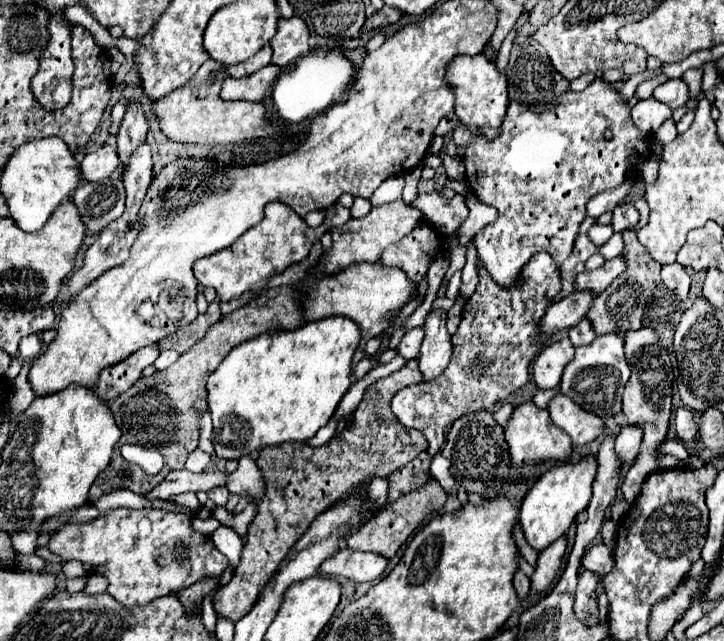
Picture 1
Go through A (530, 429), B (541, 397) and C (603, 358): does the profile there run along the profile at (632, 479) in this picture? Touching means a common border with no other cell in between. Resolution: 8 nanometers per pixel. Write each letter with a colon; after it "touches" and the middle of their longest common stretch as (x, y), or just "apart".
A: apart
B: apart
C: touches (630, 373)

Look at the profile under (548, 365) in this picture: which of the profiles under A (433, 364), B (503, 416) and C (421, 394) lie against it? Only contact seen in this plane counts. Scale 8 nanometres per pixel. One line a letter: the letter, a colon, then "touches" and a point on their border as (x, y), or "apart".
A: apart
B: apart
C: touches (532, 361)

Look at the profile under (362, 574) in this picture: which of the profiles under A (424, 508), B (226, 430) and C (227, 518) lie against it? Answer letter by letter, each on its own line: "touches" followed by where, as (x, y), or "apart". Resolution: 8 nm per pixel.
A: touches (366, 551)
B: apart
C: apart

